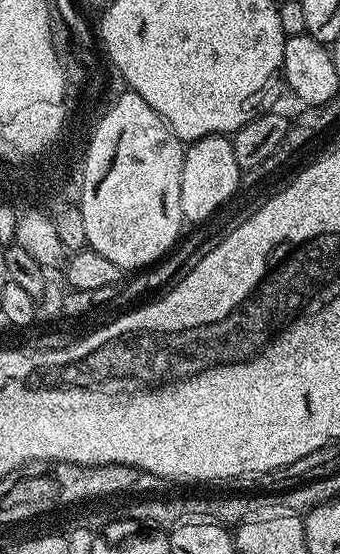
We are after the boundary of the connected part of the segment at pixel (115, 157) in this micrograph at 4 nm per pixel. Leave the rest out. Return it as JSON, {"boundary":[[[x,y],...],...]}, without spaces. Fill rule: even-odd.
{"boundary":[[[123,91],[119,92],[113,98],[113,101],[114,106],[107,113],[103,112],[93,126],[92,132],[88,137],[88,144],[84,149],[84,160],[86,159],[86,162],[83,160],[80,165],[83,173],[80,208],[84,215],[84,235],[86,236],[87,246],[93,249],[95,253],[104,255],[104,259],[112,259],[112,263],[116,263],[118,270],[134,269],[130,271],[142,271],[167,256],[174,246],[179,244],[180,238],[183,236],[184,230],[182,230],[182,225],[184,226],[184,218],[182,216],[182,208],[180,207],[180,175],[182,174],[184,145],[183,142],[179,141],[175,133],[166,126],[165,119],[156,111],[152,111],[152,107],[148,107],[148,103],[144,103],[144,99],[140,99],[140,95],[136,95],[132,91]]]}

